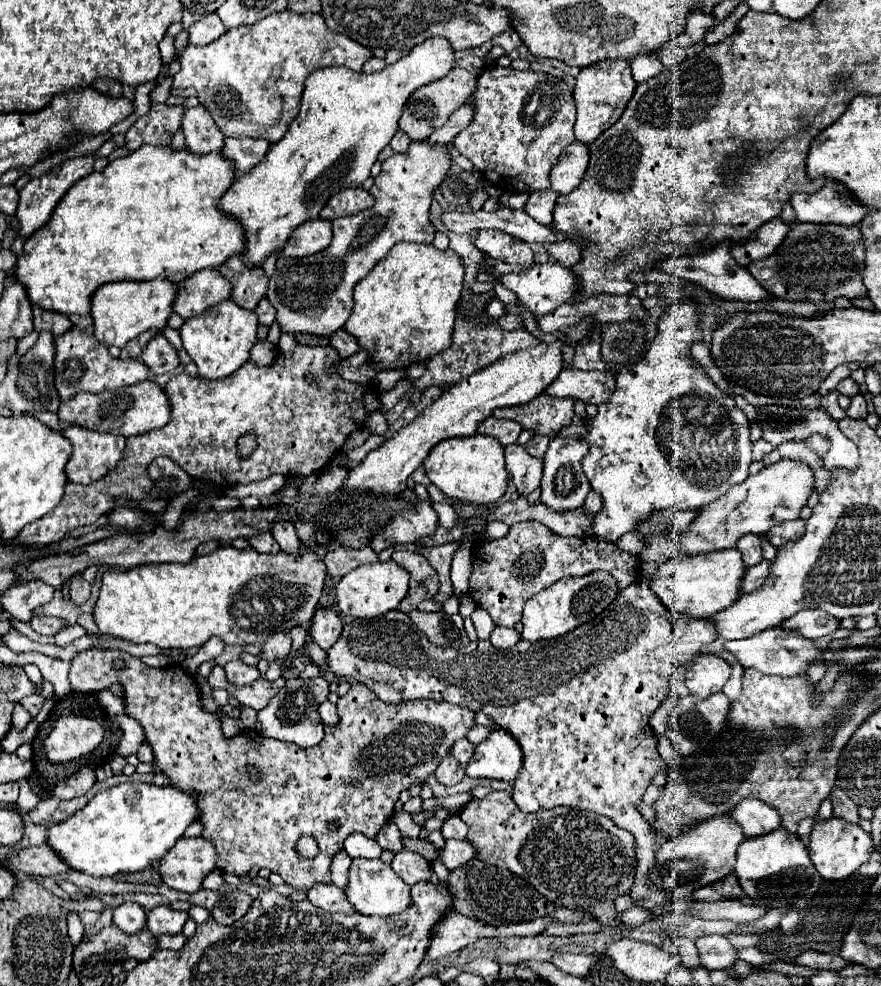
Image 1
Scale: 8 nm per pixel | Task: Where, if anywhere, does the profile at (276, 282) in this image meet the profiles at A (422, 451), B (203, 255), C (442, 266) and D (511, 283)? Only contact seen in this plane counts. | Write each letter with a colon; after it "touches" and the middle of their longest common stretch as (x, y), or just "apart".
A: apart
B: apart
C: touches (373, 266)
D: apart

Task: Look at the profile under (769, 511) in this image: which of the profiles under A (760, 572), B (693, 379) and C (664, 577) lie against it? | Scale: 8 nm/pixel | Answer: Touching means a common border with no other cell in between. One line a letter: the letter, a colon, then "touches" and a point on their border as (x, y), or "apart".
A: apart
B: touches (724, 493)
C: touches (709, 552)

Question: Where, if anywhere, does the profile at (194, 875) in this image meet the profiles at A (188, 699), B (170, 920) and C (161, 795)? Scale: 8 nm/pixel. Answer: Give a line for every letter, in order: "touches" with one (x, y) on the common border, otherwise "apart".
A: touches (214, 846)
B: apart
C: touches (171, 848)

